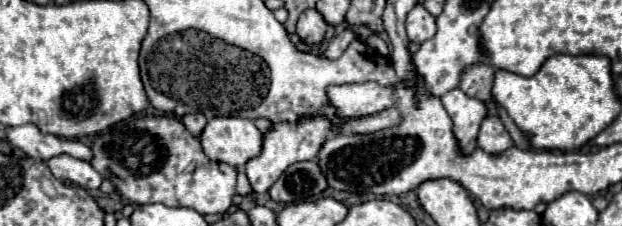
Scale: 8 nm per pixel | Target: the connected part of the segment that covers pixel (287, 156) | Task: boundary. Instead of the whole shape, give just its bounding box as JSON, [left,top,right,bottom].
[246,110,342,192]

